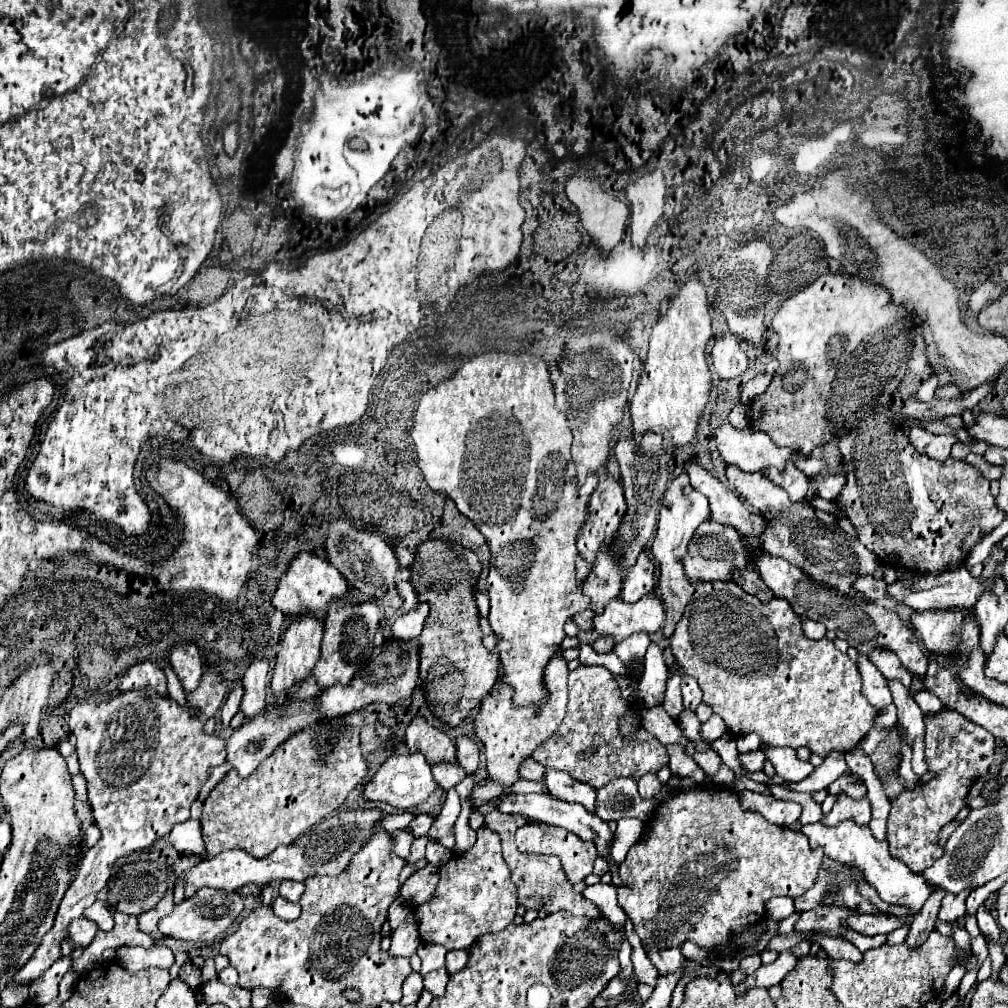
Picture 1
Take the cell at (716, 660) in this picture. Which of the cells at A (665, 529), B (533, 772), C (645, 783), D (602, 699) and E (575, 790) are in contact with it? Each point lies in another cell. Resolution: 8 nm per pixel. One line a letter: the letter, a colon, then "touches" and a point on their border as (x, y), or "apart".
A: touches (683, 613)
B: apart
C: apart
D: apart
E: apart

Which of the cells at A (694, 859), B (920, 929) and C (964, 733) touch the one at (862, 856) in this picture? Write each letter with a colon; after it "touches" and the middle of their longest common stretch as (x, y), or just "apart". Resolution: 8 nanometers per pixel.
A: touches (809, 842)
B: touches (925, 901)
C: touches (901, 859)

